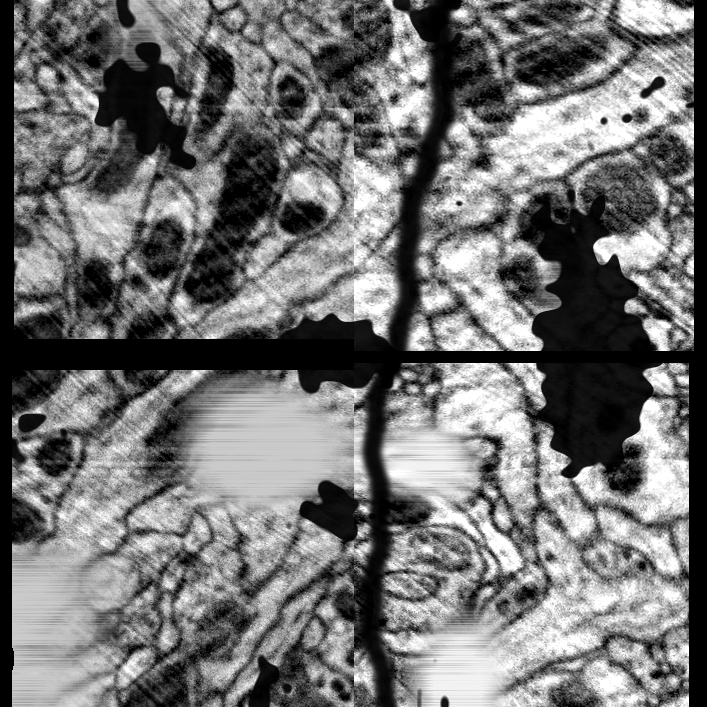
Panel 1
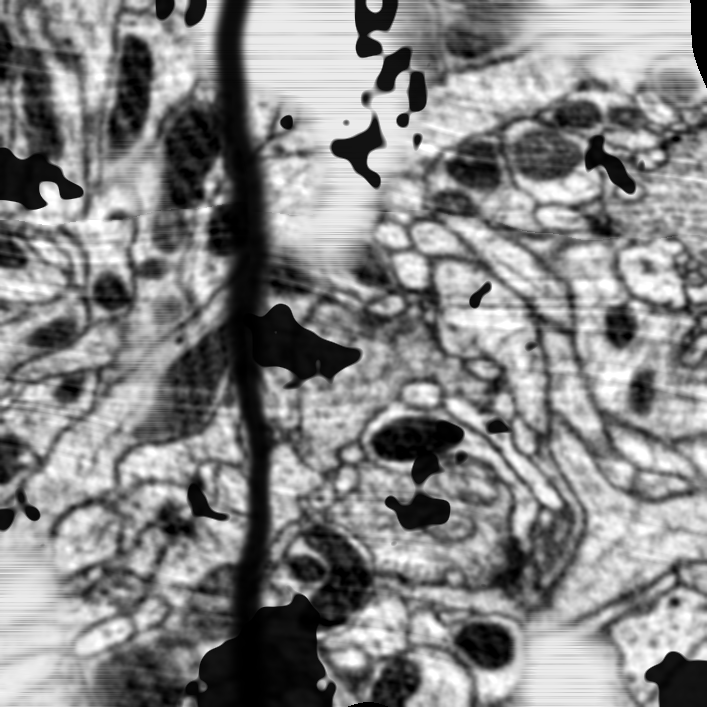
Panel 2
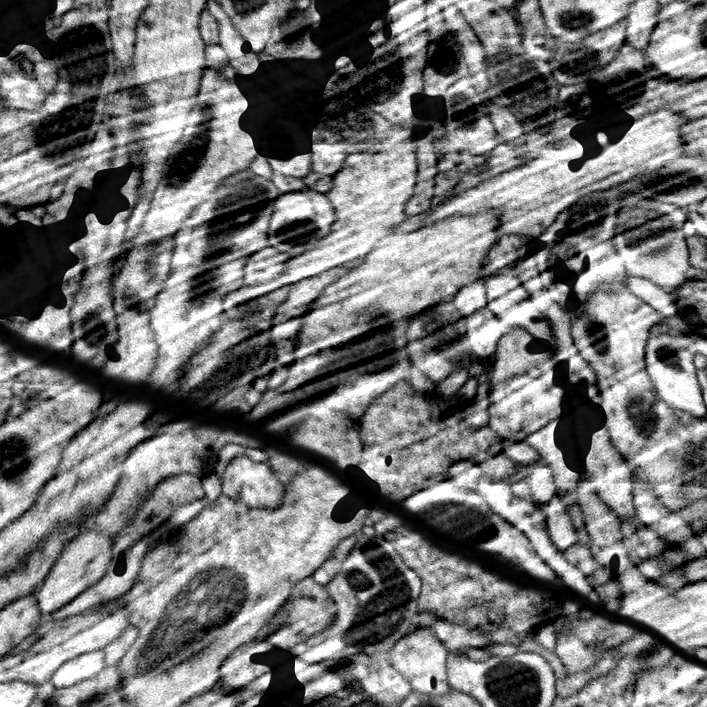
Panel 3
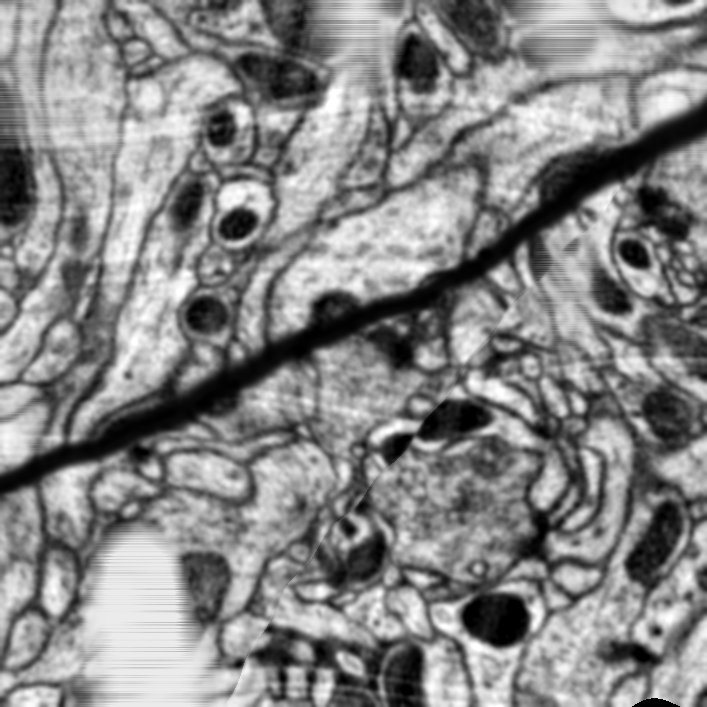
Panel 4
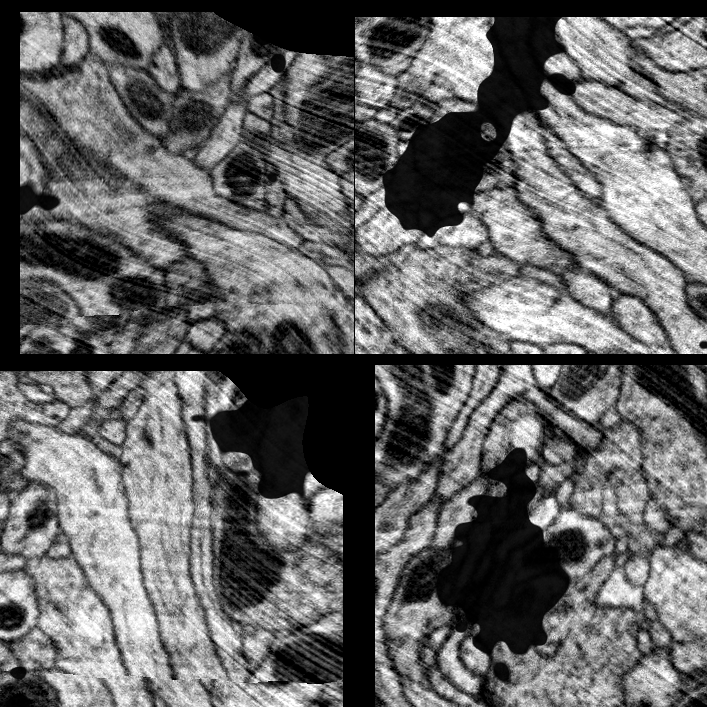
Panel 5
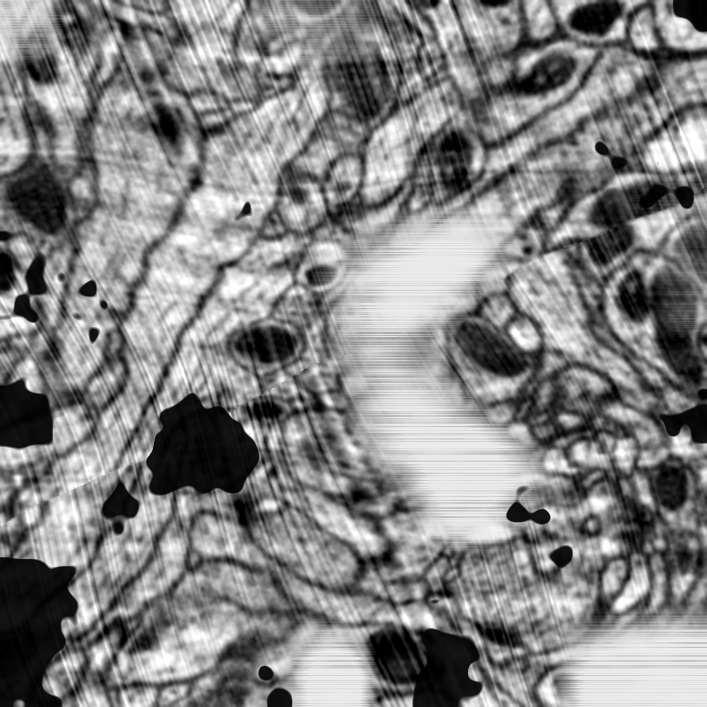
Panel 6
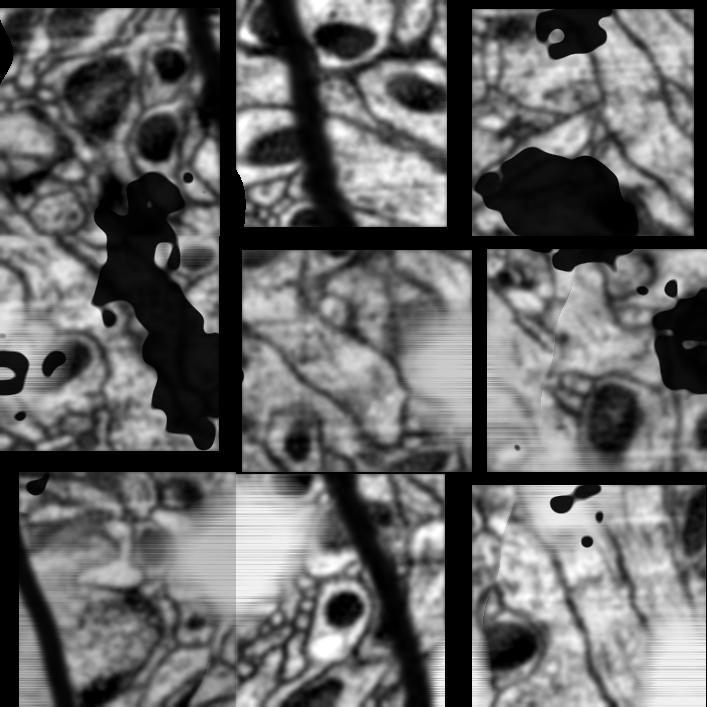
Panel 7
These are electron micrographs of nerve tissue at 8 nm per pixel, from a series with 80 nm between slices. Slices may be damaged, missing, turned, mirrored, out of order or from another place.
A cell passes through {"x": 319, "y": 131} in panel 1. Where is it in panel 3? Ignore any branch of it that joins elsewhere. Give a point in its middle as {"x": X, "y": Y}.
{"x": 329, "y": 156}

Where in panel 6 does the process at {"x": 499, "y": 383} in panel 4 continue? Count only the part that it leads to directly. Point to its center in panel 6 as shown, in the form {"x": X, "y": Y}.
{"x": 555, "y": 461}

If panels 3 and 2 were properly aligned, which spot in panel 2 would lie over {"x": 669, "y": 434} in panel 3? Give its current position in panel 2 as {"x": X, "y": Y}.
{"x": 643, "y": 330}

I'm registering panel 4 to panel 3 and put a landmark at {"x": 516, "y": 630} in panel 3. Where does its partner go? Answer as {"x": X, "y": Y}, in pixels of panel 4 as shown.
{"x": 492, "y": 564}

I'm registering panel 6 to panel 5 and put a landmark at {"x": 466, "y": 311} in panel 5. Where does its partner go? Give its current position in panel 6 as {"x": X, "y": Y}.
{"x": 222, "y": 643}

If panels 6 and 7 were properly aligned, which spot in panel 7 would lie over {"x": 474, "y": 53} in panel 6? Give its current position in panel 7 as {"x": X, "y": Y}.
{"x": 279, "y": 312}

